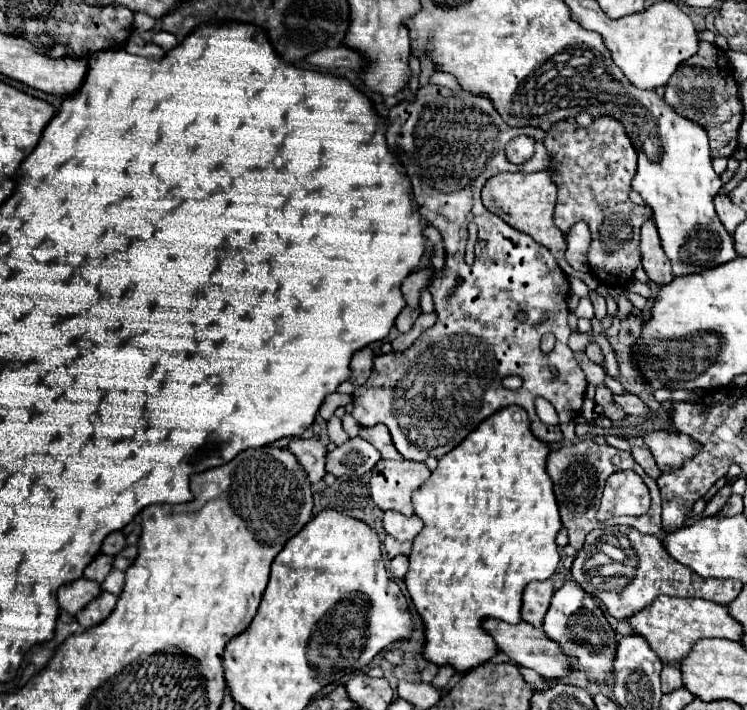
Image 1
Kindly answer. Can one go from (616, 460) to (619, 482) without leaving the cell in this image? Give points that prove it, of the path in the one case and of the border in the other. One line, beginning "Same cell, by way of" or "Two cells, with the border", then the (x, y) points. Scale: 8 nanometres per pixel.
Two cells, with the border (597, 515), (607, 478), (615, 472), (625, 470), (630, 470), (640, 475), (648, 486), (651, 495), (650, 508)

